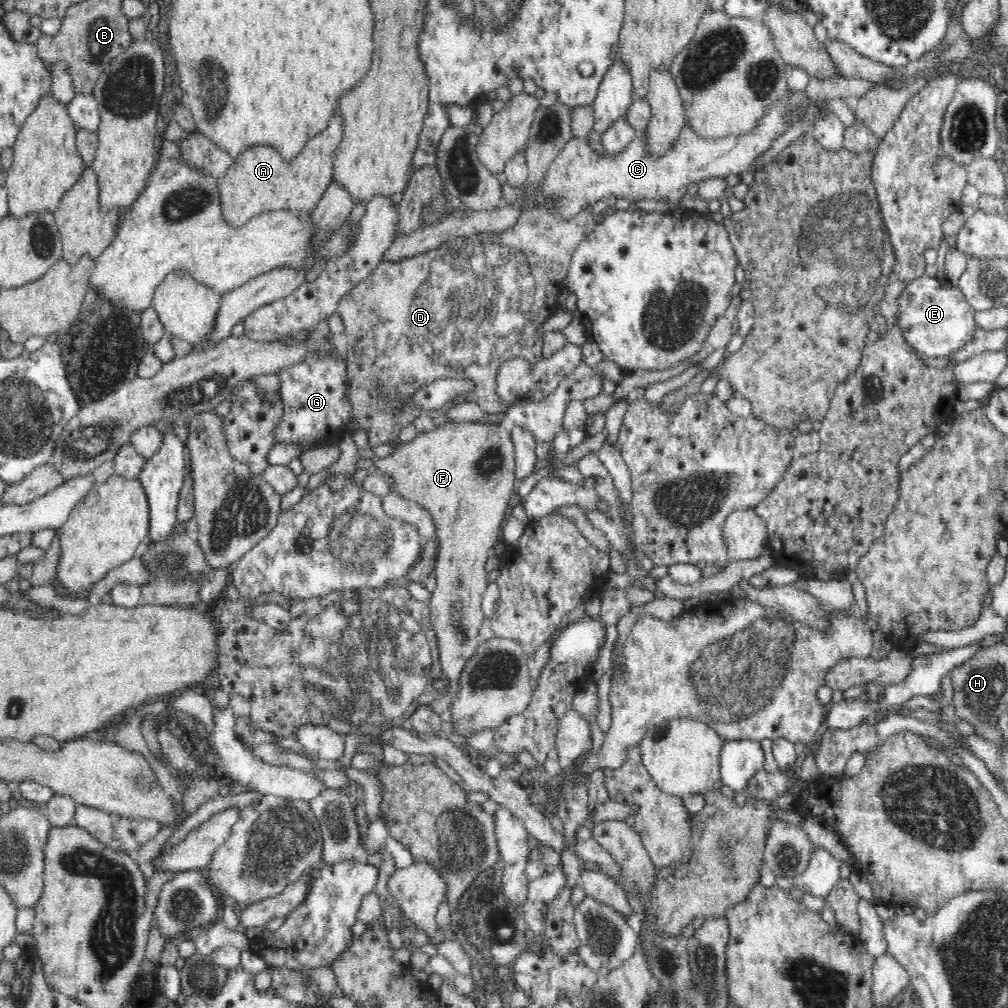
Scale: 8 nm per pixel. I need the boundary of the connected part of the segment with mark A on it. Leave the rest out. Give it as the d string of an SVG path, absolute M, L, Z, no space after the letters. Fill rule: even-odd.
M336 108L332 112L328 128L310 138L296 158L284 158L274 145L267 143L250 145L235 156L228 172L219 178L220 203L228 223L241 225L260 211L292 209L298 204L304 206L306 202L318 202L333 178L334 156L342 140L342 120L342 110Z

